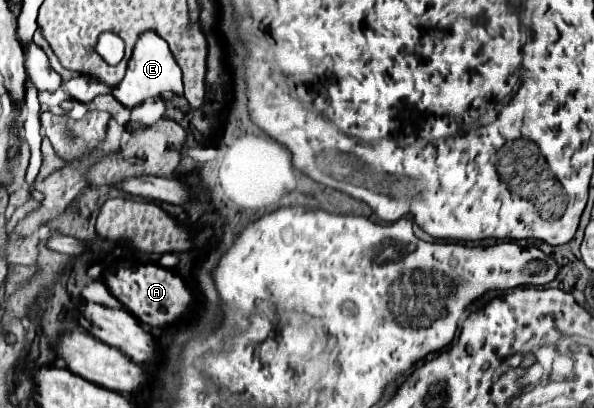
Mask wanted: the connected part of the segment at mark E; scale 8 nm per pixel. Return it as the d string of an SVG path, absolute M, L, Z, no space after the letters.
M144 31L136 45L134 45L134 53L128 61L128 69L126 75L122 79L120 85L116 85L112 89L112 95L124 105L124 107L136 107L140 103L144 103L146 99L158 97L160 93L174 93L174 95L182 95L184 93L184 85L182 85L182 71L180 67L174 63L174 57L168 49L168 43L156 35L154 31Z

